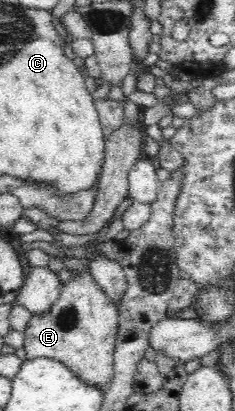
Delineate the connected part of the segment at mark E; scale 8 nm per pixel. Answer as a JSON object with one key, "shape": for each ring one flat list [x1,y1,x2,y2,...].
{"shape":[[82,270,78,276,72,276,64,286,58,300,52,304,50,310,33,314,26,325,24,332,25,341,23,344,26,350,25,358,51,358,69,367,77,378,84,380,93,386,108,390,108,383,114,378,113,354,119,327,119,310,117,306,106,296,96,279,89,273,89,270]]}

